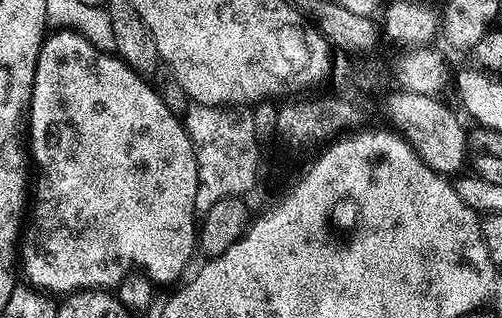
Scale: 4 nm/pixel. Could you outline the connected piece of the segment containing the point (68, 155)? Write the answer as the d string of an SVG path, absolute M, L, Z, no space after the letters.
M56 29L45 36L38 51L32 94L28 100L26 149L34 166L34 196L30 201L30 216L18 245L18 261L19 264L24 264L24 277L28 280L25 282L29 286L49 295L67 295L79 293L81 289L115 290L120 281L135 269L144 273L157 286L168 285L176 280L179 282L189 272L188 264L191 263L192 256L197 256L198 253L198 163L192 140L178 114L170 111L170 107L166 107L166 103L162 103L162 99L156 94L155 88L116 56L115 52L94 47L94 43L72 29Z

